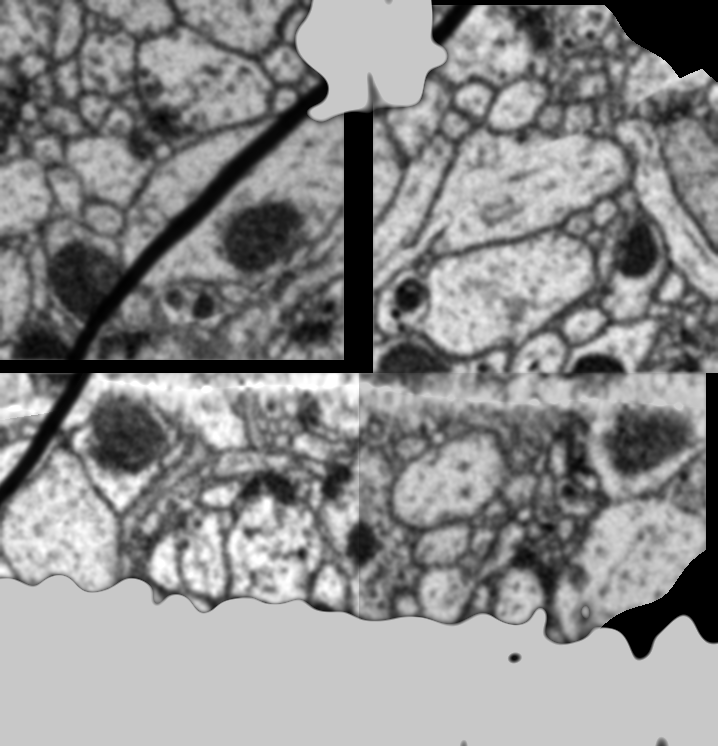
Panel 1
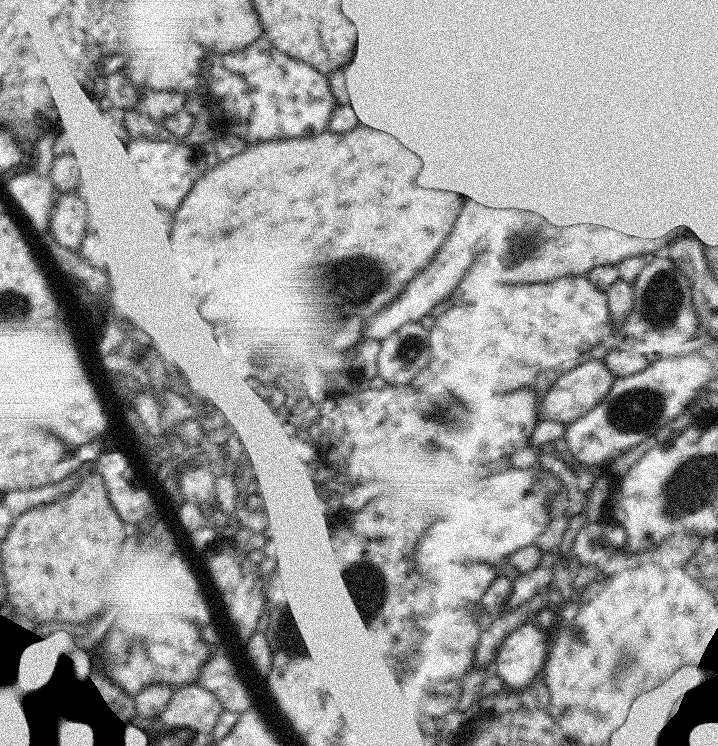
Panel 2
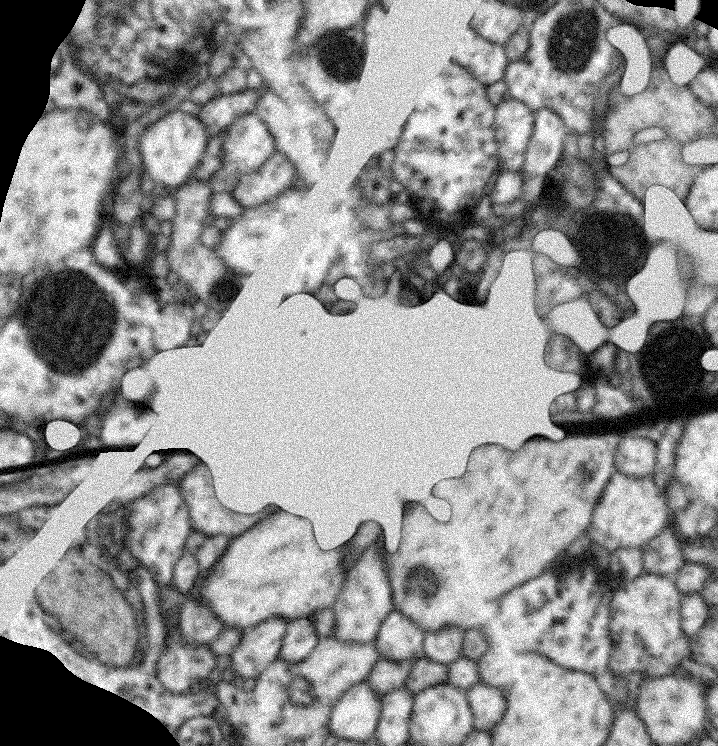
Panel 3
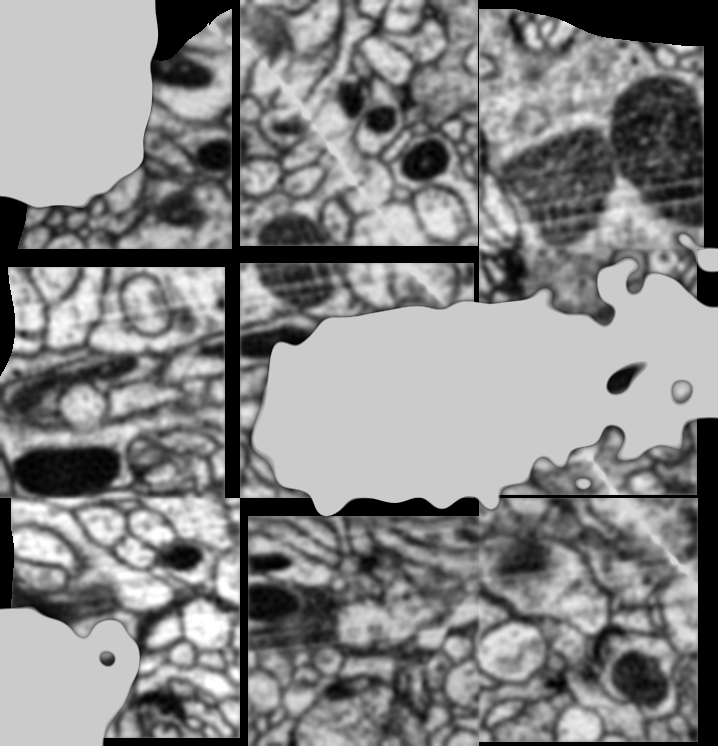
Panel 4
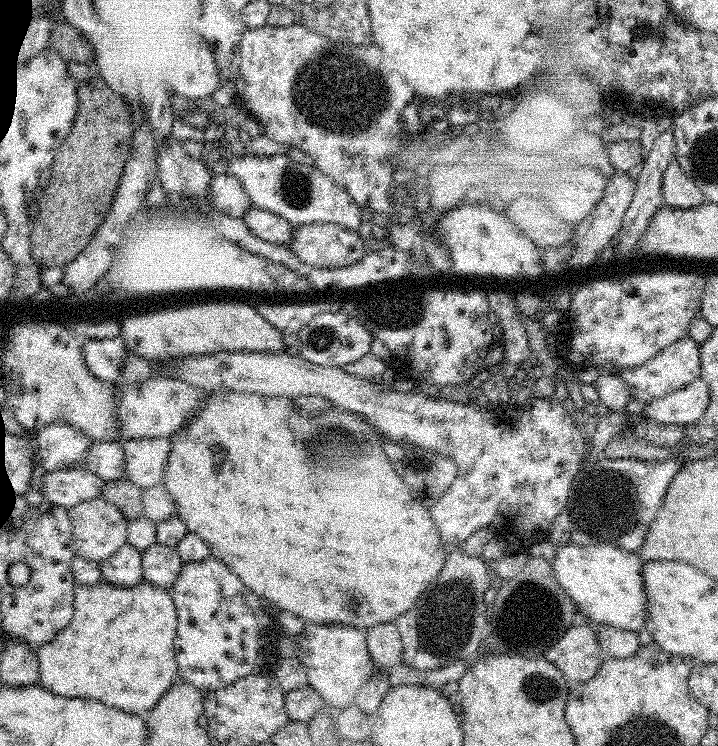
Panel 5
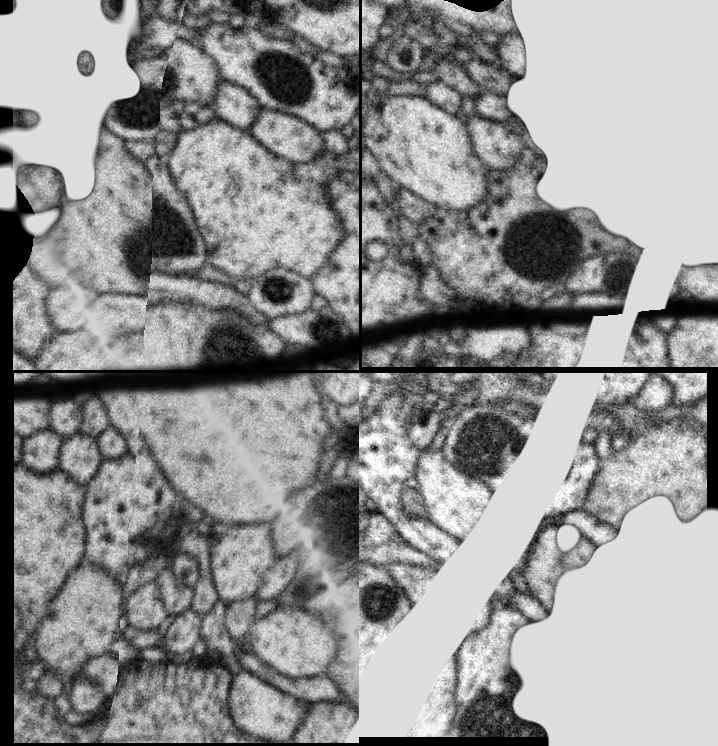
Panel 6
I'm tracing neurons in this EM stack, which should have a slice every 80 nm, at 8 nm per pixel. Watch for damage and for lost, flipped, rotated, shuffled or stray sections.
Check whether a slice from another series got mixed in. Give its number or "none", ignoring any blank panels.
4

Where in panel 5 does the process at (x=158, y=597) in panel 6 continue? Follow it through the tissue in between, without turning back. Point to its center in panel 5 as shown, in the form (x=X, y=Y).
(x=250, y=713)

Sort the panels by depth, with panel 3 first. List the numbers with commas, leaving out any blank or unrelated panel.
3, 5, 1, 2, 6

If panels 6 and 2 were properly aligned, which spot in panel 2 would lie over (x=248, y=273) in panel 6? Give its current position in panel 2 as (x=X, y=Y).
(x=435, y=329)

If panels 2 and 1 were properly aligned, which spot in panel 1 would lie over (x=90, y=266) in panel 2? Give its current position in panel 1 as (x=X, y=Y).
(x=104, y=235)

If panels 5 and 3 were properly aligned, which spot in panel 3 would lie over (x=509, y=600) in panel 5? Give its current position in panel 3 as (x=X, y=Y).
(x=652, y=379)

